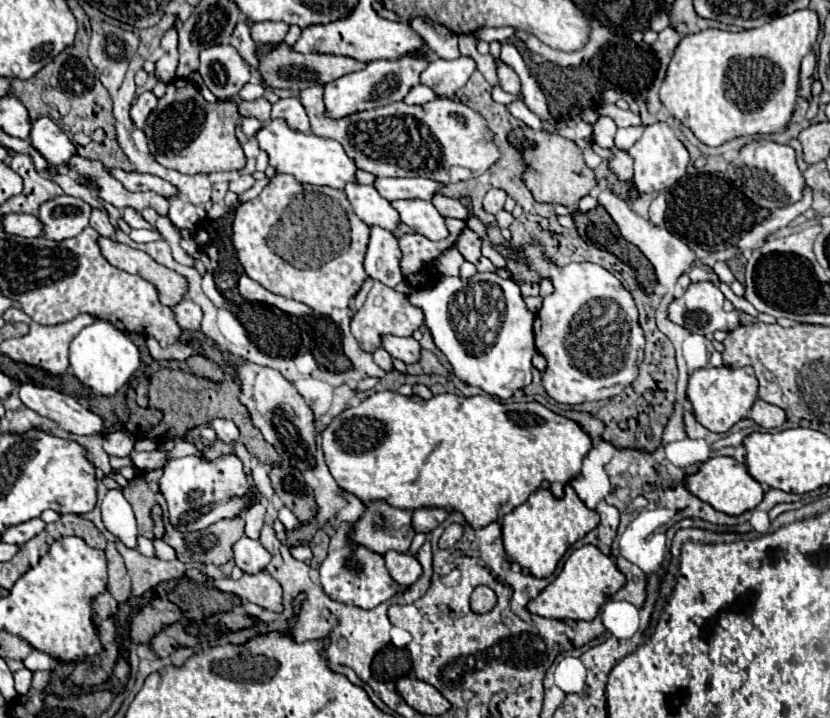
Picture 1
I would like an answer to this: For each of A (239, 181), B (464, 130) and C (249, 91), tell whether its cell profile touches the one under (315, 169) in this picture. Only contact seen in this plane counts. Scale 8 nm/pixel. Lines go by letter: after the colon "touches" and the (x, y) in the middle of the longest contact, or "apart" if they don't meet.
A: apart
B: touches (341, 146)
C: apart

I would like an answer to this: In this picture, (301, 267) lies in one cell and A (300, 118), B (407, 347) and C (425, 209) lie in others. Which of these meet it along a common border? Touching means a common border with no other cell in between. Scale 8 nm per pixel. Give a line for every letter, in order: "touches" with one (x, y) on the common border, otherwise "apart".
A: apart
B: apart
C: apart

